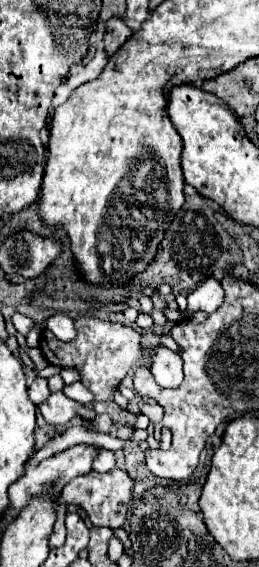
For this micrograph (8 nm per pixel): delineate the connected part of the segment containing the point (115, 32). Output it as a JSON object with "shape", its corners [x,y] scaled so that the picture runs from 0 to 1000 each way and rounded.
{"shape":[[[425,32],[409,39],[409,60],[402,60],[409,92],[432,99],[502,63],[510,63],[510,53],[463,32]]]}

